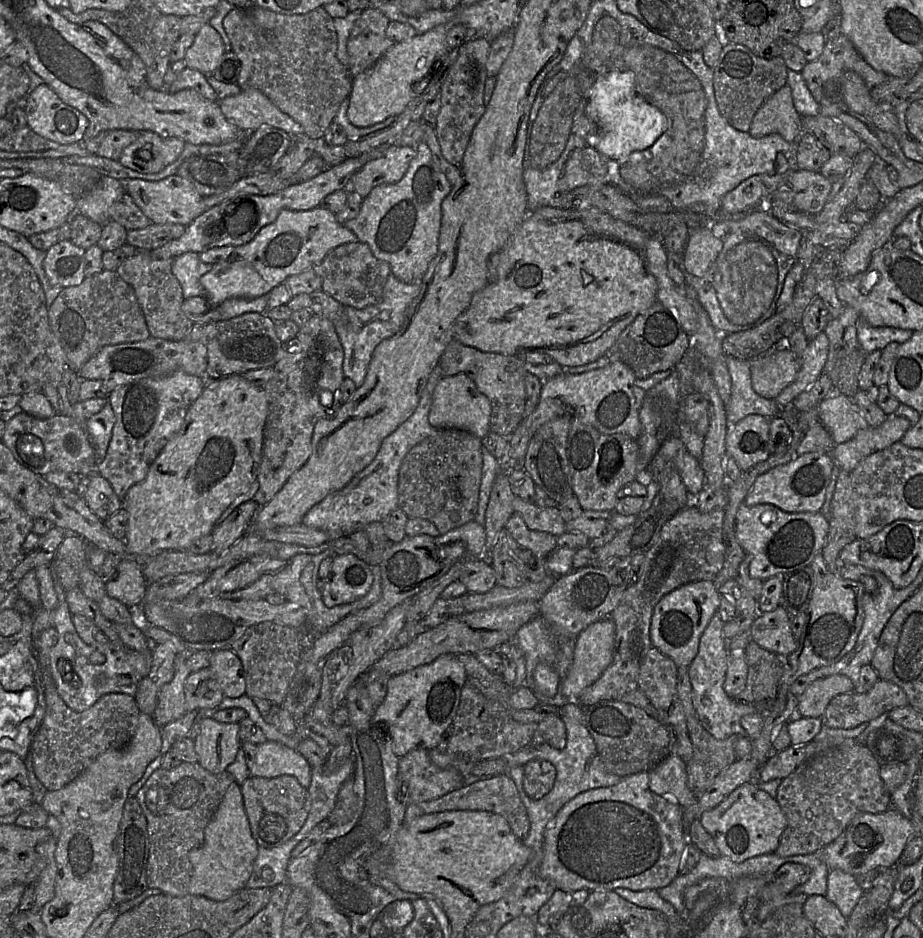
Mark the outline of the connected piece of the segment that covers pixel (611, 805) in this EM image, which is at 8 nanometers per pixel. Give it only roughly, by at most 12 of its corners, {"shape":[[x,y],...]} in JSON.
{"shape":[[648,771],[584,791],[545,832],[563,891],[658,890],[682,807]]}

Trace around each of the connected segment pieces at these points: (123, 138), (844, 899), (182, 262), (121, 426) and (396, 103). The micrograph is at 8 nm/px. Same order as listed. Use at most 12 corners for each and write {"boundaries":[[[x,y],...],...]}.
{"boundaries":[[[106,130],[83,140],[91,155],[119,161],[136,130]],[[829,871],[826,898],[845,918],[863,888],[855,876]],[[187,252],[174,258],[172,273],[184,299],[204,295],[200,278],[212,264]],[[177,370],[109,393],[97,472],[121,500],[181,429],[205,377]],[[450,24],[394,43],[352,77],[347,118],[397,117],[447,51]]]}

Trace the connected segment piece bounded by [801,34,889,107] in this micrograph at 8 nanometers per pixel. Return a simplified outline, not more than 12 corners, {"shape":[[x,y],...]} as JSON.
{"shape":[[843,34],[827,39],[801,73],[823,107],[843,101],[842,78],[859,74],[869,89],[889,77]]}

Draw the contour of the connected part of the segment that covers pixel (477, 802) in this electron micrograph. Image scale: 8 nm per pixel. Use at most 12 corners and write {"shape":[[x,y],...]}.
{"shape":[[508,773],[407,805],[405,823],[448,810],[504,817],[520,840],[530,821]]}

